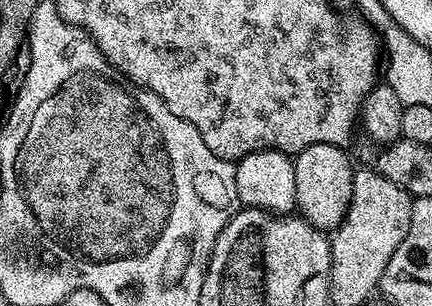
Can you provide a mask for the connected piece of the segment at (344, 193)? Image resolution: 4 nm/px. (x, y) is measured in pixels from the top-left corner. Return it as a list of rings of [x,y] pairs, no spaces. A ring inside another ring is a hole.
[[[312,144],[293,155],[296,172],[297,209],[301,217],[323,232],[333,232],[344,220],[352,200],[354,170],[347,151],[332,144]]]

